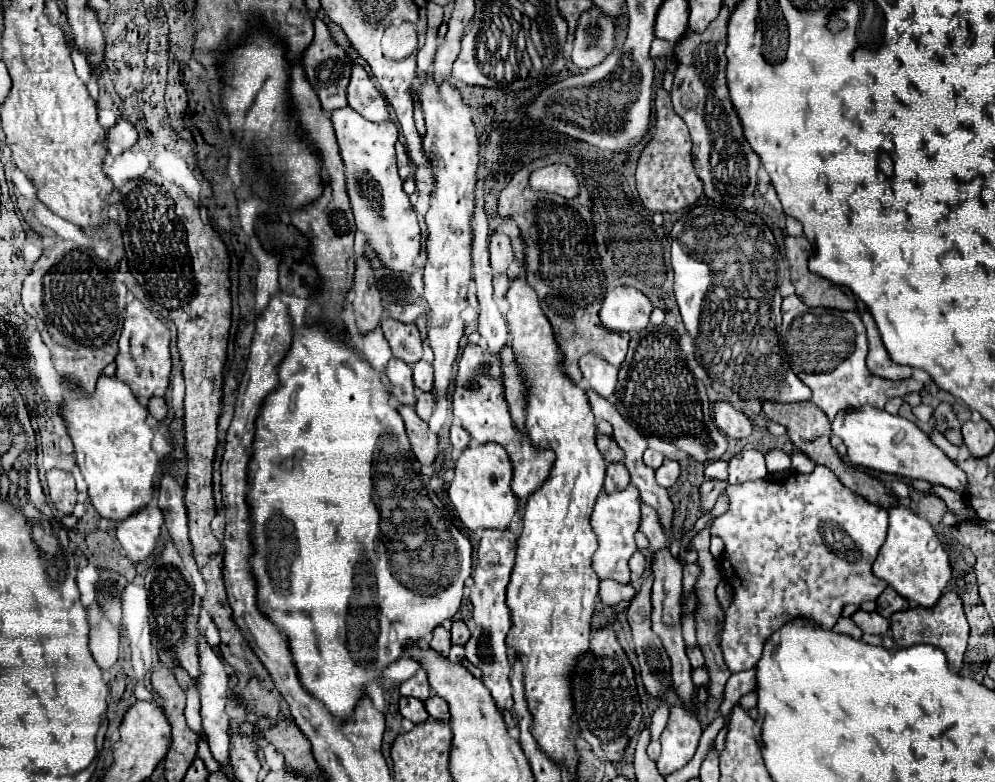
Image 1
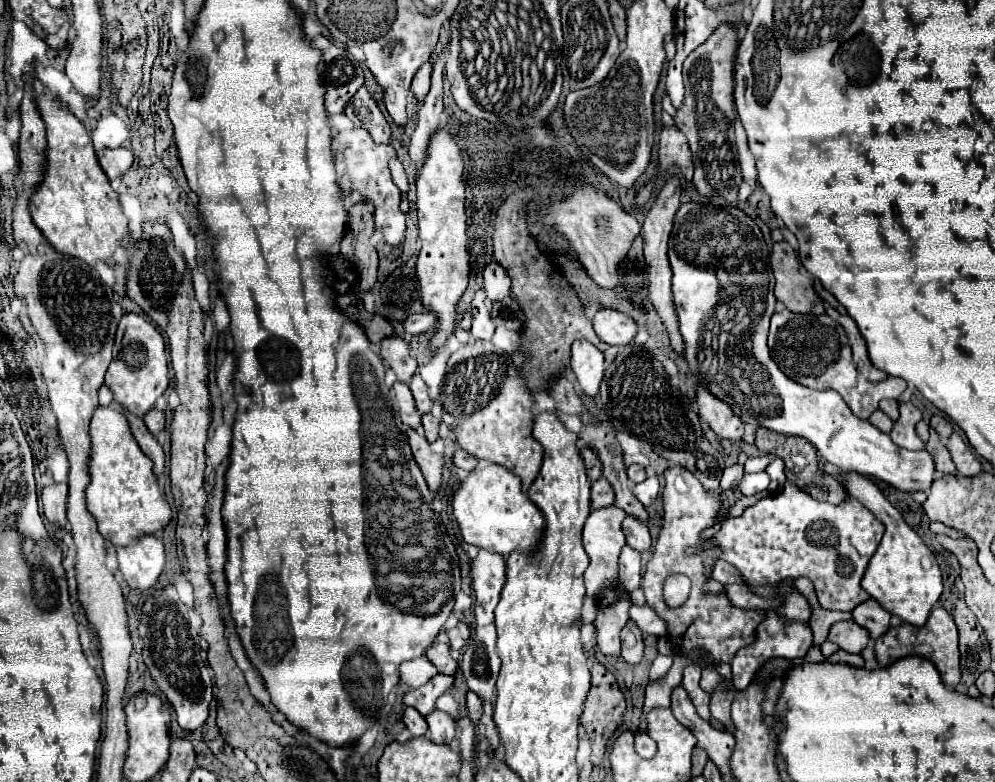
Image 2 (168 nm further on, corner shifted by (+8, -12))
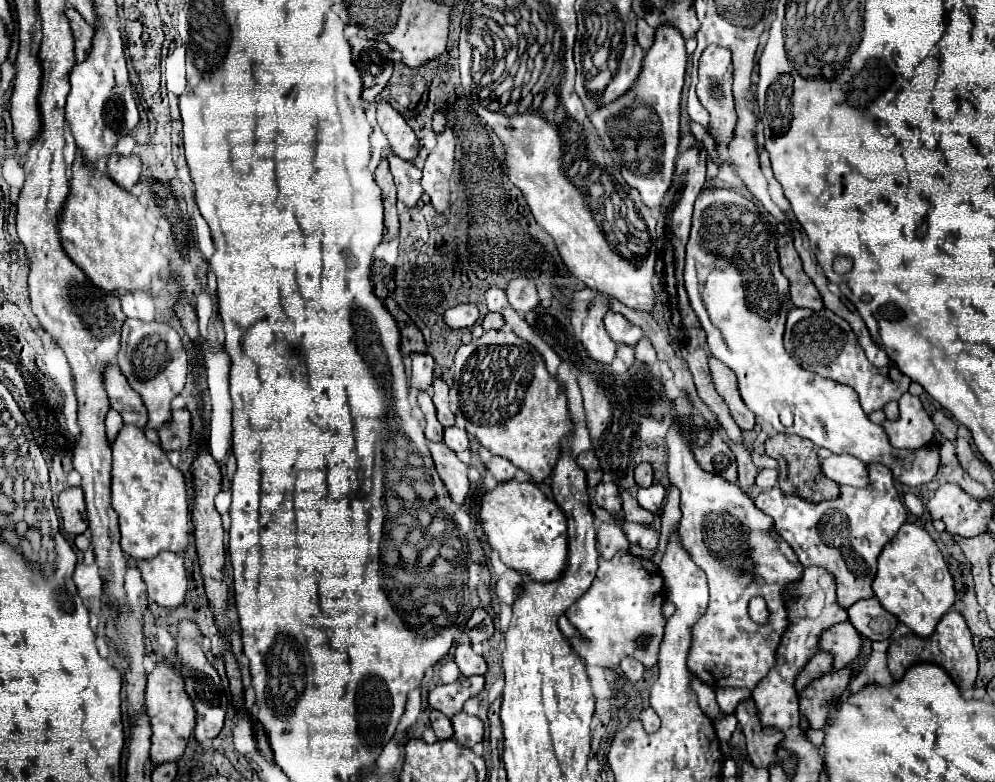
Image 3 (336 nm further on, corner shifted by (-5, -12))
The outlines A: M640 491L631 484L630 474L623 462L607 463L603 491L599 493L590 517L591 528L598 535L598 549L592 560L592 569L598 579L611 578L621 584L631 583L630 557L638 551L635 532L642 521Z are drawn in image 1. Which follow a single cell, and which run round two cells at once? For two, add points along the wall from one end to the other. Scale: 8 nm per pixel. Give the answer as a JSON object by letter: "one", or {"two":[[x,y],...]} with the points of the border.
{"A":{"two":[[630,484],[617,491],[603,491]]}}

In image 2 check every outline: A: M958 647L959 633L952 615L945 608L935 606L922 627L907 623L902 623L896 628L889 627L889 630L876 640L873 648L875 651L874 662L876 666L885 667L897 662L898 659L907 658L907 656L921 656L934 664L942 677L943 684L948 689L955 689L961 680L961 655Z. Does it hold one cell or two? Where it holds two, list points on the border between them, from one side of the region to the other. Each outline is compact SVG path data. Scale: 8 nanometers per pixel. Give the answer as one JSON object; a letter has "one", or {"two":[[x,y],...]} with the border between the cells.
{"A":"one"}

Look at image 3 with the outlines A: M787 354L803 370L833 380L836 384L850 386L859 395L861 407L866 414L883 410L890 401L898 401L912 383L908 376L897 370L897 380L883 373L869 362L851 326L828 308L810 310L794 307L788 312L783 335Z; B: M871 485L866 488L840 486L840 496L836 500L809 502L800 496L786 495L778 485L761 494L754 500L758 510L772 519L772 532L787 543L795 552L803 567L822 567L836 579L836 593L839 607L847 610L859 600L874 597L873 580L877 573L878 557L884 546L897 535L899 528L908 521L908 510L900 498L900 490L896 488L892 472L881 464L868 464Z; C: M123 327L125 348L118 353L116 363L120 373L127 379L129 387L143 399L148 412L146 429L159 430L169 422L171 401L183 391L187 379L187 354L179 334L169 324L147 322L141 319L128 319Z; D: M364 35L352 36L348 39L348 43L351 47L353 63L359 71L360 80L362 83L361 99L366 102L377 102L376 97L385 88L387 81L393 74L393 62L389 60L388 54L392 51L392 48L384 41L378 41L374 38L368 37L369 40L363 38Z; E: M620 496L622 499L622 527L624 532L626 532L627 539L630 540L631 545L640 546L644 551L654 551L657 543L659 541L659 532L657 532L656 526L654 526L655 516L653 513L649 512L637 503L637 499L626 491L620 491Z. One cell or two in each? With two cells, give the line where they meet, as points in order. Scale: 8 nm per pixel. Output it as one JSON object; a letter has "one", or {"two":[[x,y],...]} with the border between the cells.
{"A":"one","B":"one","C":"one","D":"one","E":{"two":[[624,521],[640,523],[644,526],[653,525]]}}

